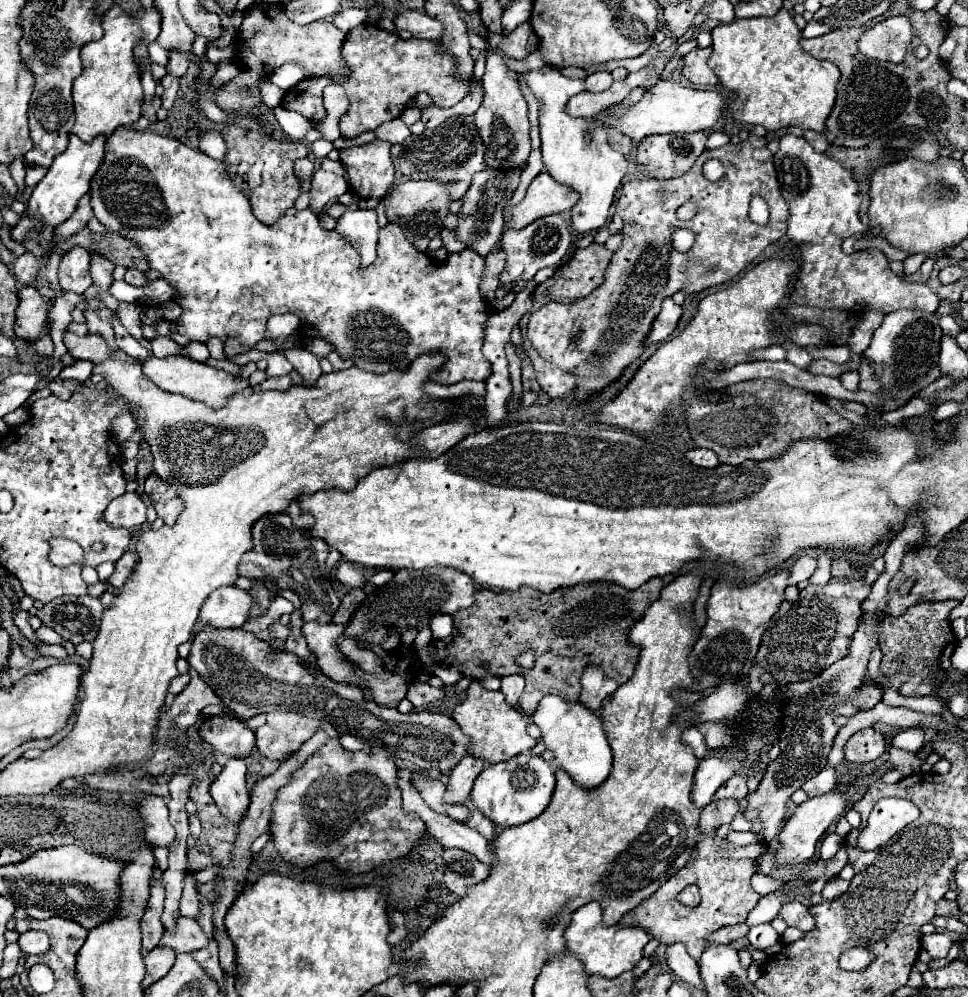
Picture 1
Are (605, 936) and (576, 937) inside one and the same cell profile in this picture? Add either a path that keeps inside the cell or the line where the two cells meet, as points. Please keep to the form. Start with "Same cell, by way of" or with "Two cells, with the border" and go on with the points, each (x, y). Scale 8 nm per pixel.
Same cell, by way of (591, 938)

